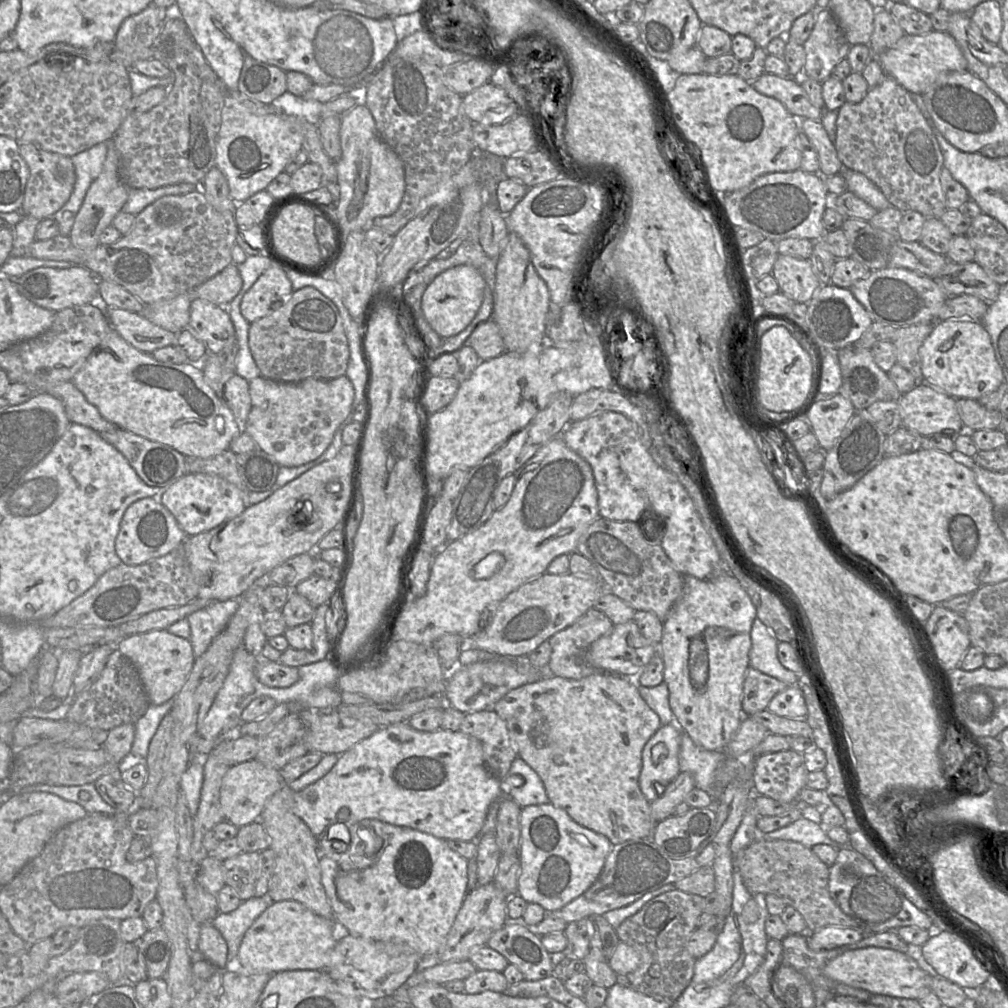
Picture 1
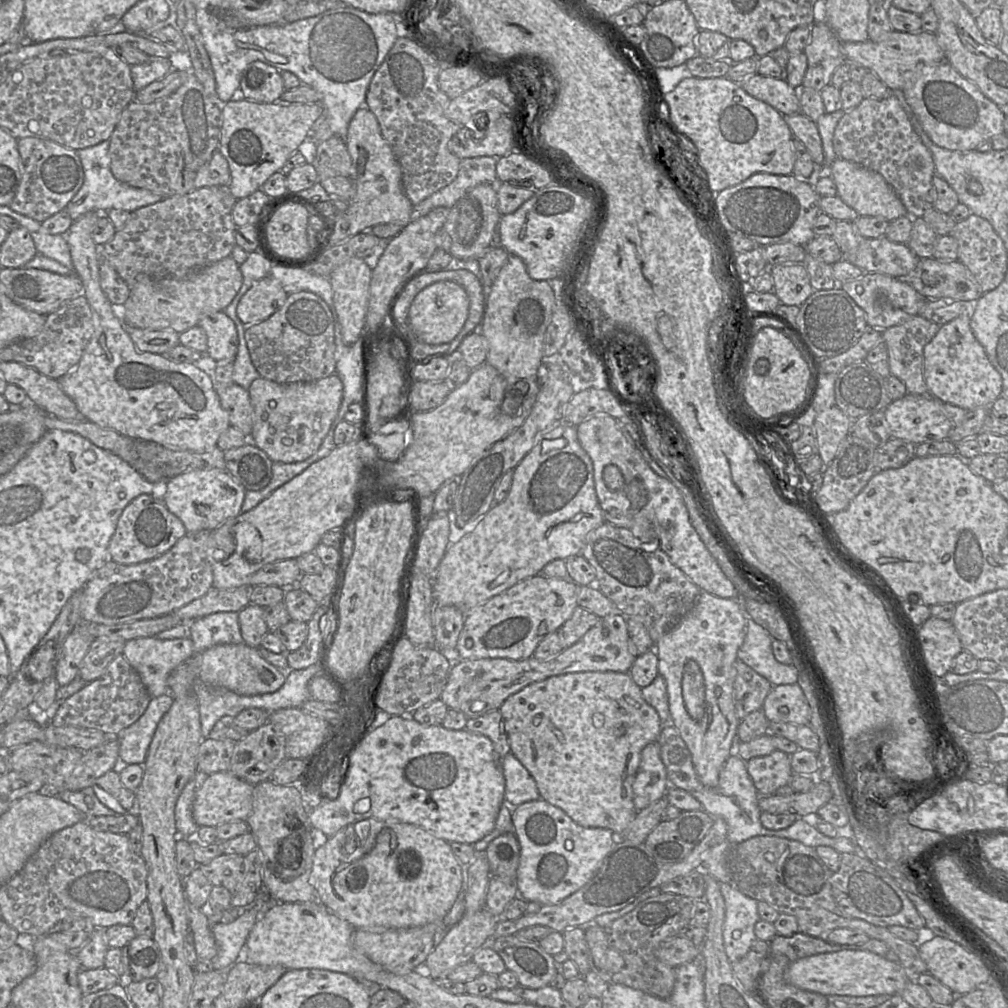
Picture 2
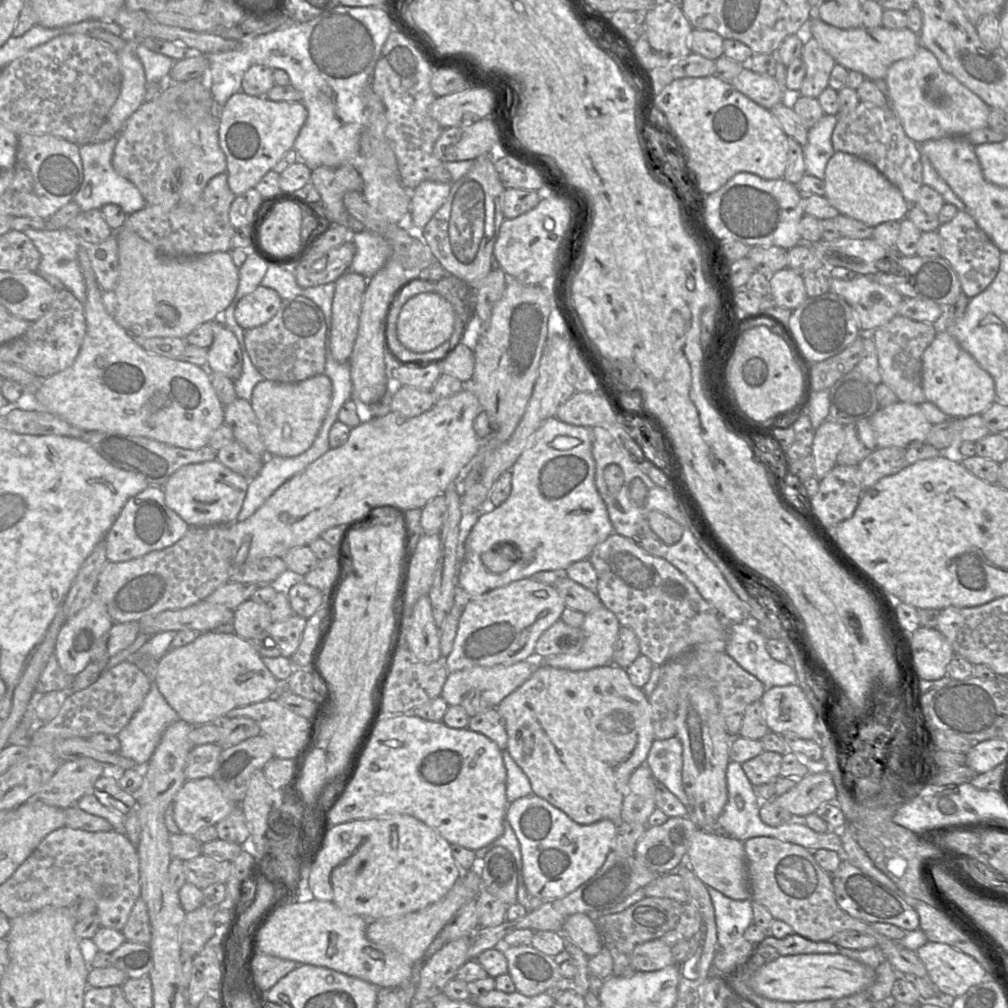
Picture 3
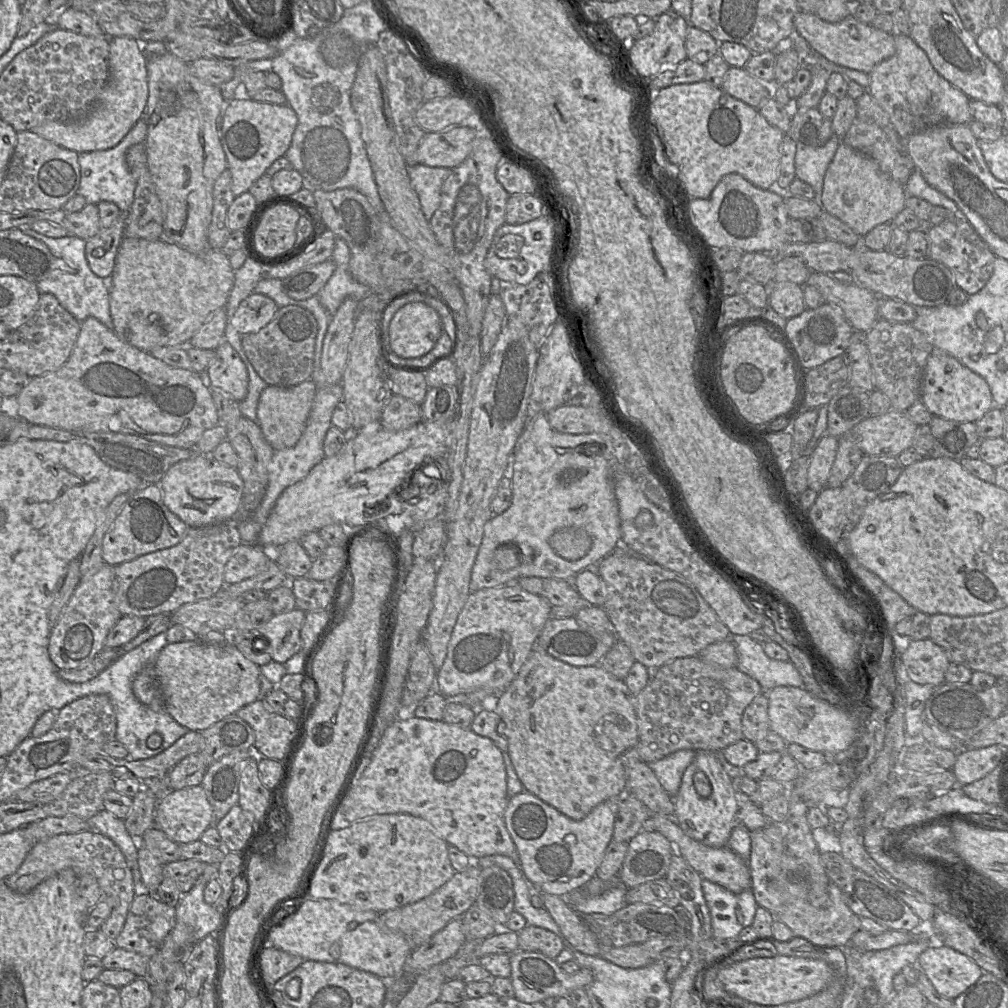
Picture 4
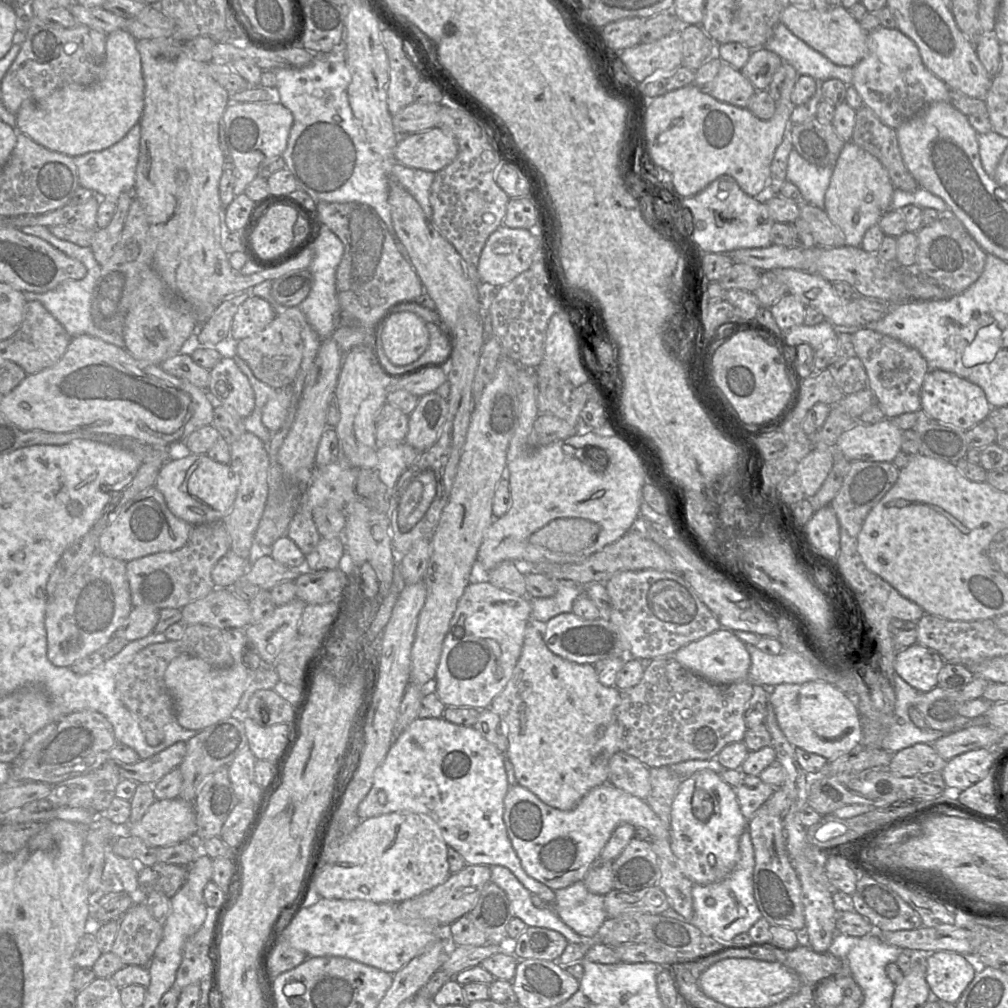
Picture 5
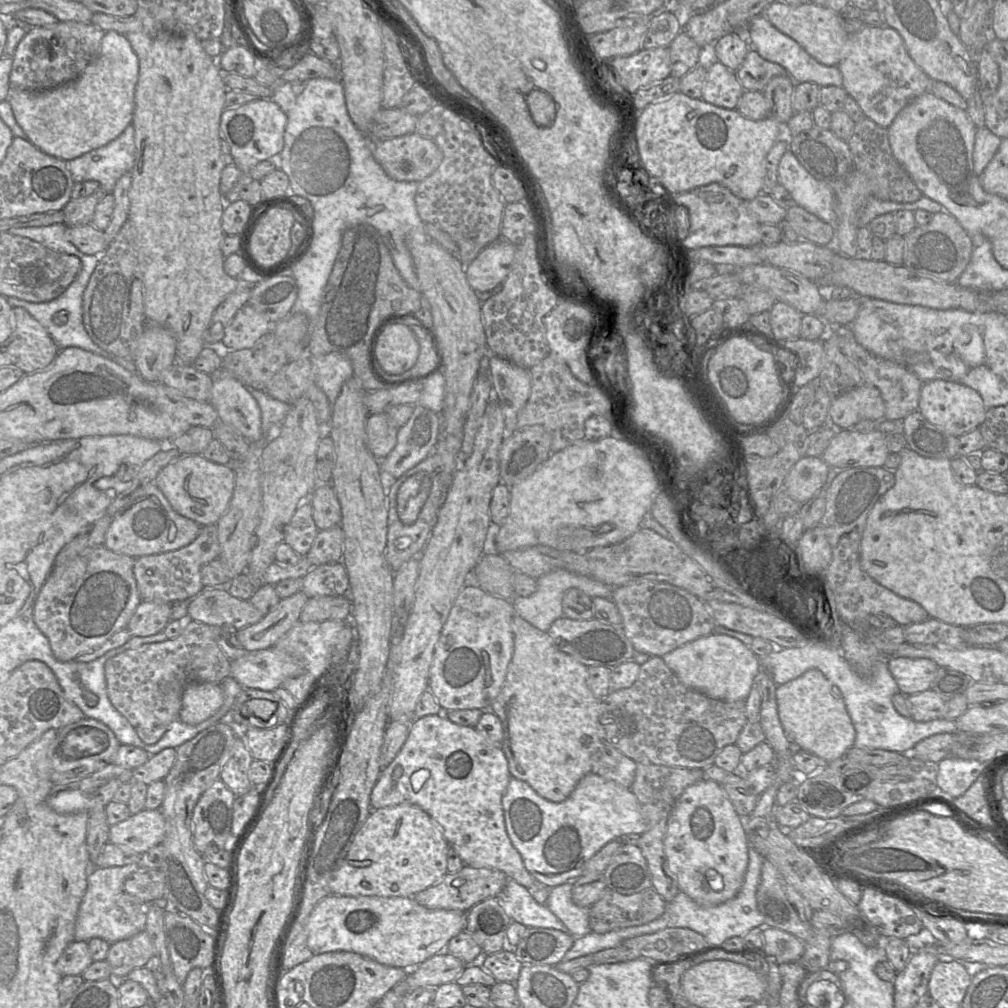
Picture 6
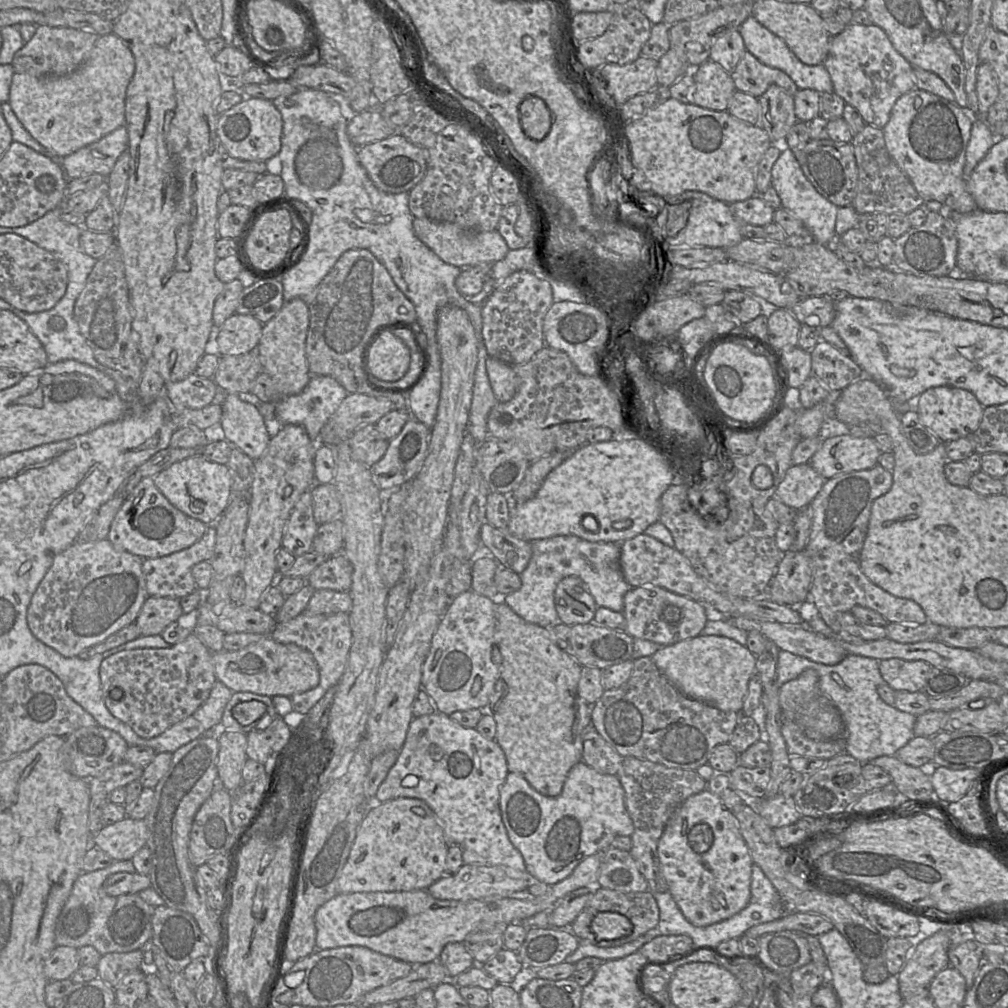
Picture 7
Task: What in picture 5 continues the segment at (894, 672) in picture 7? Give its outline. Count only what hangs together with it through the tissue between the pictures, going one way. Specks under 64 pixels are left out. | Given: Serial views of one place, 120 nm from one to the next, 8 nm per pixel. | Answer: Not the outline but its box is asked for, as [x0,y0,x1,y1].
[895,643,946,693]

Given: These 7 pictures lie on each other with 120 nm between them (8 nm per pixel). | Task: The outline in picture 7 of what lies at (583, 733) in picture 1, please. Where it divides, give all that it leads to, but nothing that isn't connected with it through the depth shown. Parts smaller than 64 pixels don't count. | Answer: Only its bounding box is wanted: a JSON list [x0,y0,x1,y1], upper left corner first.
[489,600,591,797]

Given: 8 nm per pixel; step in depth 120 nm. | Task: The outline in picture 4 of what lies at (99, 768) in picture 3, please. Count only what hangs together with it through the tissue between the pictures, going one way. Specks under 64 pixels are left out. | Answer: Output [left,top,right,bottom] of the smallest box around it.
[14,773,80,803]

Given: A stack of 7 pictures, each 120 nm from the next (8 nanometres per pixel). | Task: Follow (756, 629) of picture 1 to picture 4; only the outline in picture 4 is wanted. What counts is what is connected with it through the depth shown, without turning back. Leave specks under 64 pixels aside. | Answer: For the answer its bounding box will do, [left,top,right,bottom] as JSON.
[729,629,804,693]

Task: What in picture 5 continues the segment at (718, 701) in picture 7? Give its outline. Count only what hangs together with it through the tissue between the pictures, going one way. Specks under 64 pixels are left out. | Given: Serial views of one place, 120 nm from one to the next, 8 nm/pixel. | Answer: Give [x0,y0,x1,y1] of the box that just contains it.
[673,629,751,684]

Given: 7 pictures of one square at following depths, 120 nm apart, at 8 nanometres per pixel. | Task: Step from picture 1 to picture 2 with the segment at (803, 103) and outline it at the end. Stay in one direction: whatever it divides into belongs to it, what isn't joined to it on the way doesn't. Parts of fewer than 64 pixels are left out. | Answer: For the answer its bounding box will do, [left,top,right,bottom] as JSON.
[741,73,802,115]

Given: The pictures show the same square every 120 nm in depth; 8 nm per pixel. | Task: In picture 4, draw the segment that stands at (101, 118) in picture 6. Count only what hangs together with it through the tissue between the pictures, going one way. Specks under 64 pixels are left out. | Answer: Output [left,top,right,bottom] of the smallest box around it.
[30,37,147,153]

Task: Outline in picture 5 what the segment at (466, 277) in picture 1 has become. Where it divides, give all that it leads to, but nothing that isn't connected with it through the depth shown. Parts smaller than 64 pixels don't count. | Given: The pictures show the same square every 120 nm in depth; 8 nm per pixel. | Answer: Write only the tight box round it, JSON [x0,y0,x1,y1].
[376,311,429,366]

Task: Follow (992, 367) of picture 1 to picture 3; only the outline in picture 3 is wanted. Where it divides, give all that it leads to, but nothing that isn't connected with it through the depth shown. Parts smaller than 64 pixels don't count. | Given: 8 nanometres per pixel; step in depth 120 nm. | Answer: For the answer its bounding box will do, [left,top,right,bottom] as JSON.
[922,292,996,418]

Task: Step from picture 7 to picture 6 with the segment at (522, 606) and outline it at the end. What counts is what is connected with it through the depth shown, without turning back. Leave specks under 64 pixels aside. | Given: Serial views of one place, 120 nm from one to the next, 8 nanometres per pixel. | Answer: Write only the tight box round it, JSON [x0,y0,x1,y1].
[511,569,615,631]

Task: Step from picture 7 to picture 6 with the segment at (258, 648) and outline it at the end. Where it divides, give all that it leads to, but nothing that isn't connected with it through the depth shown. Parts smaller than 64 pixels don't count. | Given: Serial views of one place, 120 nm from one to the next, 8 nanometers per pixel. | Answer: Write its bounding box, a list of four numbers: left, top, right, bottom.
[230,647,305,691]

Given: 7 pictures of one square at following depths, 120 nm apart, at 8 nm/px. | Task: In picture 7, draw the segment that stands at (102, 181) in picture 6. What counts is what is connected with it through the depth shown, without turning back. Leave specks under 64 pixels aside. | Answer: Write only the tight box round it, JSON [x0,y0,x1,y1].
[57,126,129,179]

